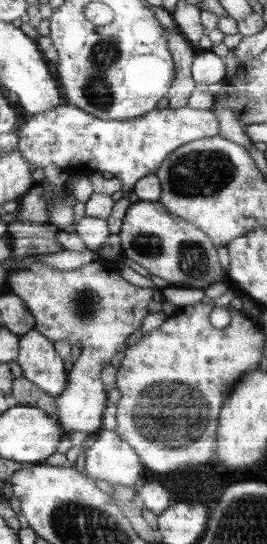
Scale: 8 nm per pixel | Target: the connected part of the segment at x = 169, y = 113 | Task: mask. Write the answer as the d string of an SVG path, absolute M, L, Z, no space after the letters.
M65 104L61 107L43 112L33 117L26 117L17 131L19 142L18 150L25 159L33 163L34 168L45 168L52 164L69 172L111 172L113 176L122 180L123 190L131 188L144 176L153 174L161 166L168 154L185 143L202 138L211 138L219 135L219 120L212 110L193 110L191 108L153 110L144 117L135 117L129 120L103 120L77 109L77 106Z

